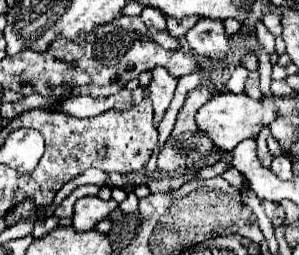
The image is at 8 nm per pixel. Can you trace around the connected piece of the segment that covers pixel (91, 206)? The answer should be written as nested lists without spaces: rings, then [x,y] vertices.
[[[85,196],[75,202],[75,212],[73,212],[73,228],[77,232],[93,230],[101,220],[109,218],[113,210],[117,210],[117,202],[111,200],[101,200],[97,196]]]

